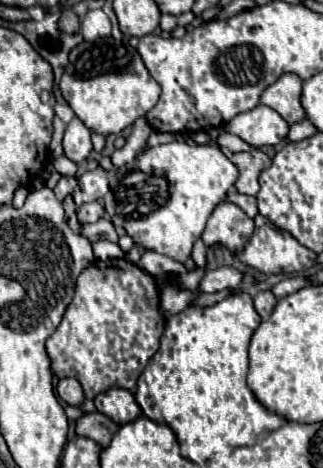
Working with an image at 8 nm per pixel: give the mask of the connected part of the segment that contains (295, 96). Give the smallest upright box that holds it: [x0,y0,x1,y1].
[260,74,306,124]

